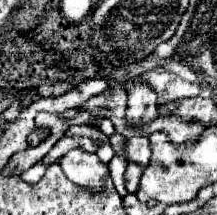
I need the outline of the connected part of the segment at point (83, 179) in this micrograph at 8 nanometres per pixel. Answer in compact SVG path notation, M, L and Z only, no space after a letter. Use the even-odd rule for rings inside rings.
M74 148L66 156L62 156L60 166L74 184L90 190L98 190L108 172L108 166L102 164L96 154L90 154L84 148Z

